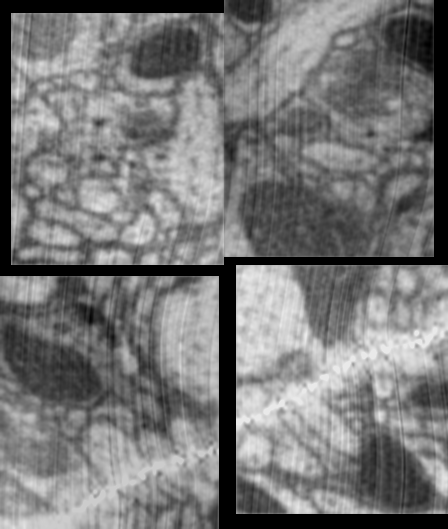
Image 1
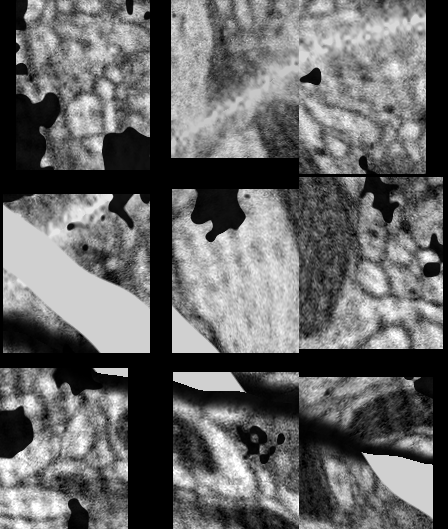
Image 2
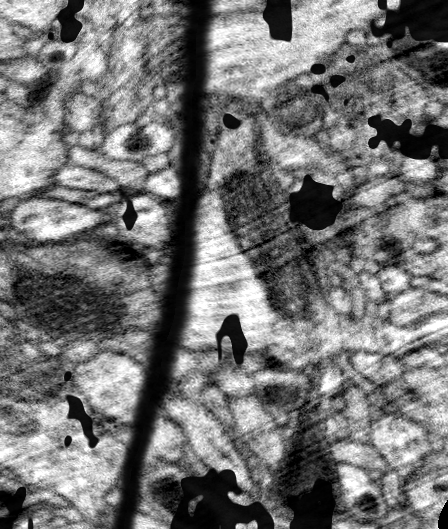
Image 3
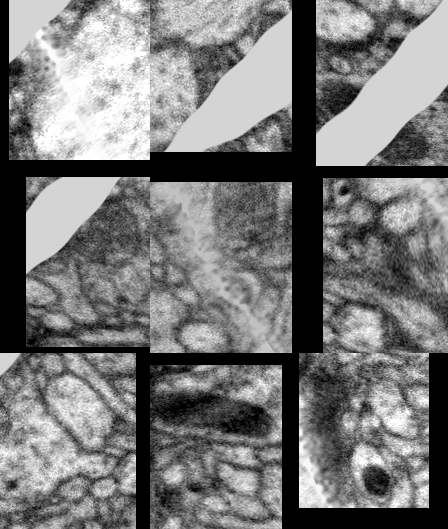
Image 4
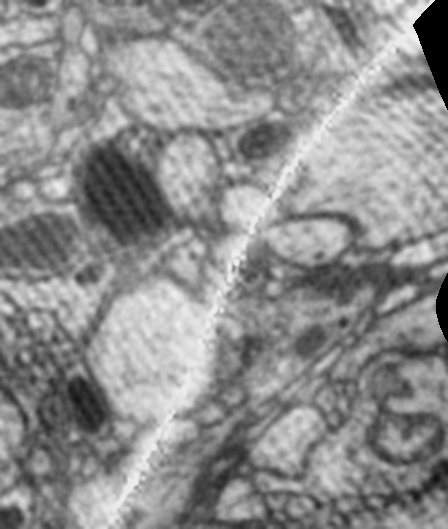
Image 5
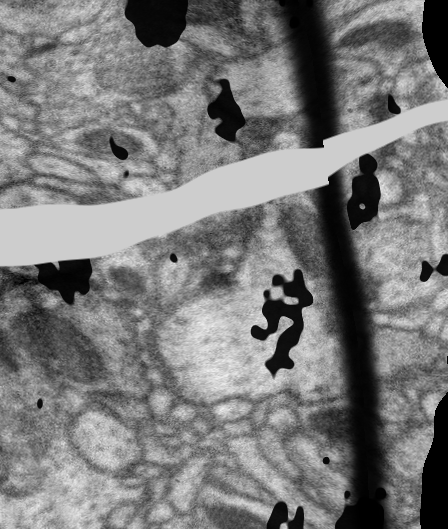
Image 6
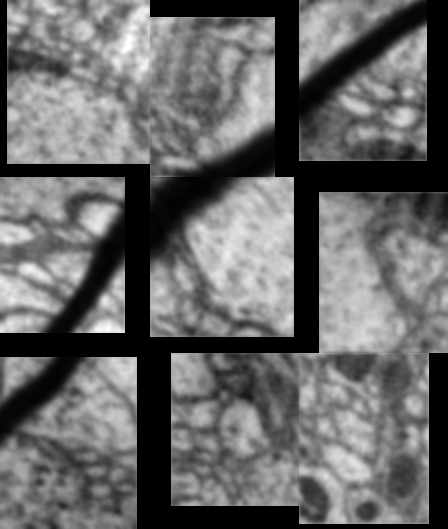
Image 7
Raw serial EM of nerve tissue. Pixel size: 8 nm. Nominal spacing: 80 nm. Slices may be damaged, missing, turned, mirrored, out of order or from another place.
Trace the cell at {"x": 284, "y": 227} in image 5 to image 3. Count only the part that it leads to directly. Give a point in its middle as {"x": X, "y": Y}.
{"x": 56, "y": 222}

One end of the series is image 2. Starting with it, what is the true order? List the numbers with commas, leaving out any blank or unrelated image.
2, 1, 3, 6, 4, 7, 5

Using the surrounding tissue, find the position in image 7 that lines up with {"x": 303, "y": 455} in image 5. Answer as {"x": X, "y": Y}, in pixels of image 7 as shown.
{"x": 127, "y": 410}

